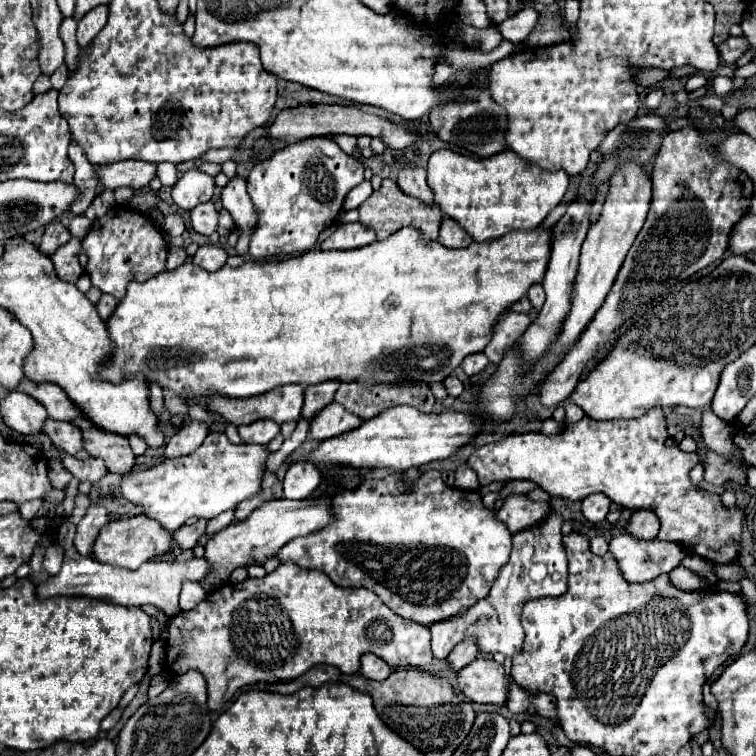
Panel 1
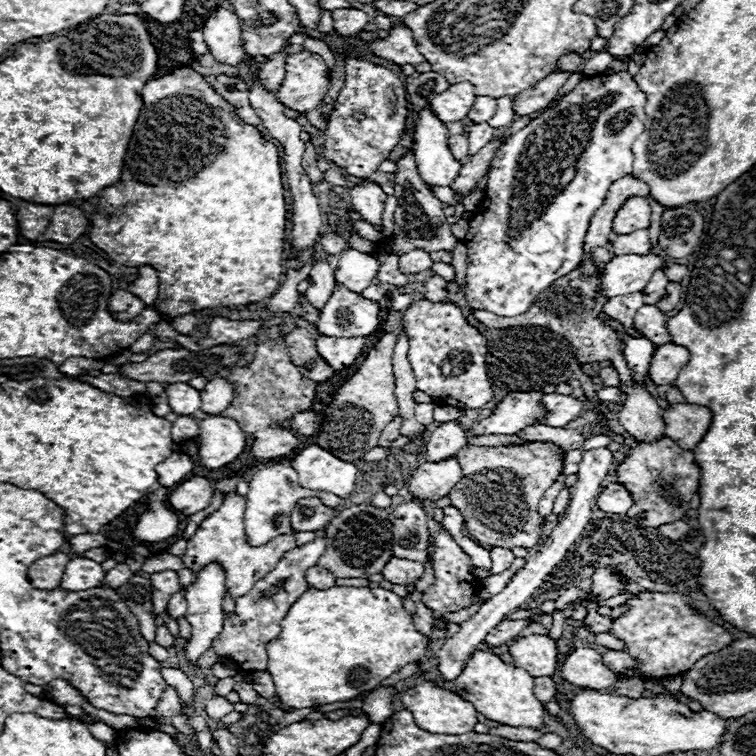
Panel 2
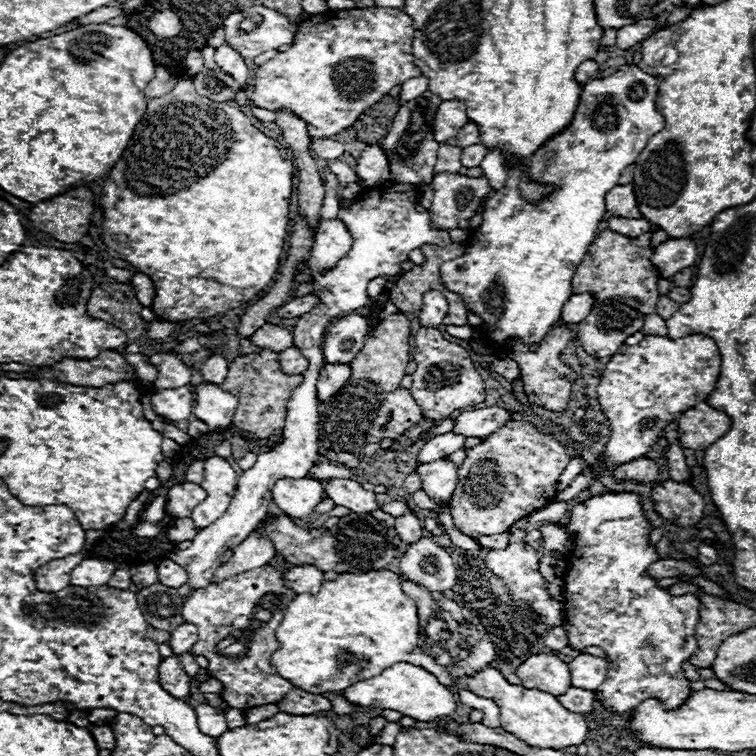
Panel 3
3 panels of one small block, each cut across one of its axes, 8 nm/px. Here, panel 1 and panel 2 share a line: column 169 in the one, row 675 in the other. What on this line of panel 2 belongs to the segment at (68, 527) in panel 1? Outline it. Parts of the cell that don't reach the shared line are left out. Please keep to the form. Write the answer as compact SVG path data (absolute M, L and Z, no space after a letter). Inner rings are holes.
M576 648L566 656L562 666L562 678L576 688L604 690L616 682L616 674L610 672L602 656L592 648Z

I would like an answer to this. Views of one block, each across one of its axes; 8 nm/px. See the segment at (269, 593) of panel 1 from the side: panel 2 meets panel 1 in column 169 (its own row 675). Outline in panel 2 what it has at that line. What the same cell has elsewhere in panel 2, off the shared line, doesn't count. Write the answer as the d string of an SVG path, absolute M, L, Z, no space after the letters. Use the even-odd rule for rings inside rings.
M642 592L638 598L628 600L628 604L630 610L612 620L612 628L608 630L612 636L626 642L626 652L632 658L640 660L640 668L636 672L628 670L624 676L664 678L682 674L700 658L718 652L734 640L726 628L692 608L690 598L682 592Z

